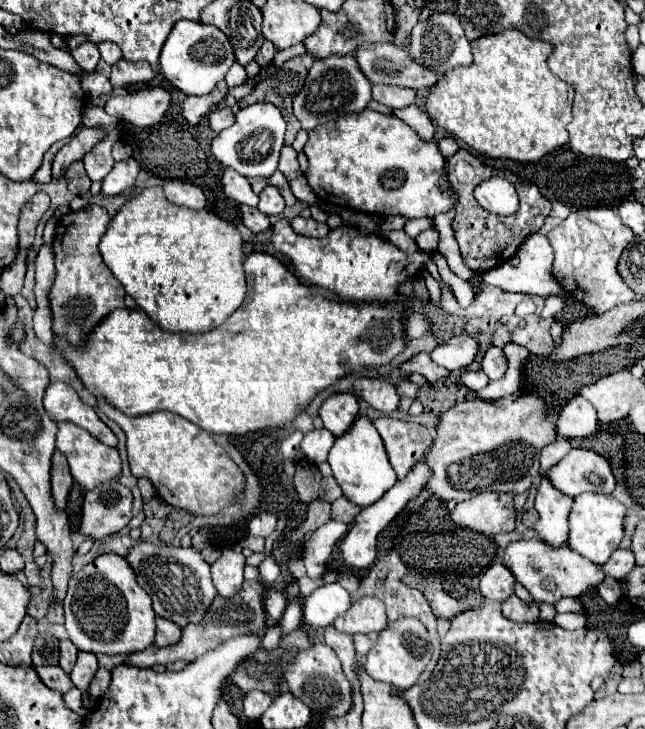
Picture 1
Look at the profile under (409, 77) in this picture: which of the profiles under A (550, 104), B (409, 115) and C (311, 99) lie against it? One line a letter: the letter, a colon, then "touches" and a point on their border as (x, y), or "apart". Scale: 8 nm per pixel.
A: touches (434, 83)
B: apart
C: touches (361, 70)

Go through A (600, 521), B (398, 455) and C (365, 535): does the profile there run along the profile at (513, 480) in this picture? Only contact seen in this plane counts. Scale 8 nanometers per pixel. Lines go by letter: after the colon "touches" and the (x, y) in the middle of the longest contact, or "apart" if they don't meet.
A: apart
B: touches (430, 447)
C: touches (430, 473)

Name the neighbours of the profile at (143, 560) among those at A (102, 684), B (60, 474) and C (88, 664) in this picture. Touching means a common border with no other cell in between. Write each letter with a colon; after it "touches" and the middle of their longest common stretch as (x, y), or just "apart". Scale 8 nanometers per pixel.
A: apart
B: apart
C: apart

